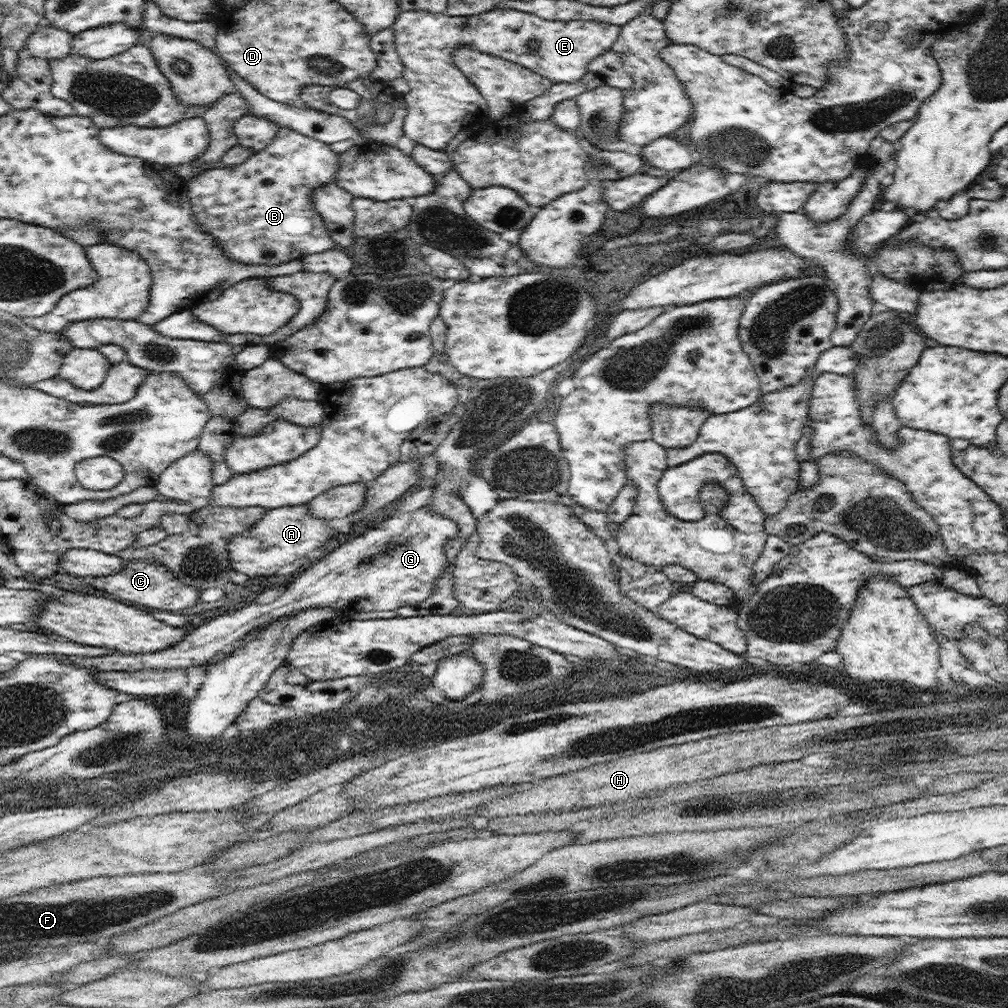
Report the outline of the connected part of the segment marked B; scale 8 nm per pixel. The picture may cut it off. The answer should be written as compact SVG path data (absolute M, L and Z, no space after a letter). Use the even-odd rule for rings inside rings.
M280 127L272 142L238 166L216 166L188 181L188 198L199 225L210 233L229 259L247 265L279 265L302 256L338 248L322 217L314 210L311 196L319 186L335 182L339 155L329 144L288 127Z

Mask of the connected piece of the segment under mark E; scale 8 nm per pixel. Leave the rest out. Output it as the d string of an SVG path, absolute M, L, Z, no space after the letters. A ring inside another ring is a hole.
M496 8L492 9L488 12L482 12L480 14L473 14L472 16L450 16L446 13L432 13L423 10L406 10L400 11L398 13L396 22L393 24L392 28L394 29L394 44L395 51L398 53L398 56L401 58L403 62L404 70L402 71L403 78L408 82L410 91L407 94L404 94L404 100L407 104L407 113L404 117L404 135L414 140L418 144L430 147L432 150L449 150L449 145L453 143L454 138L458 136L462 130L469 127L476 127L477 123L482 119L488 117L488 105L486 99L481 95L481 92L472 84L472 81L455 65L453 59L453 50L461 44L467 44L467 46L471 46L471 48L475 48L480 52L488 52L490 54L494 54L500 58L504 58L506 60L515 62L516 64L520 64L524 66L524 68L528 68L549 78L553 83L573 83L579 81L586 73L587 66L601 54L604 54L606 51L610 51L614 42L618 38L618 35L621 33L621 26L613 25L609 22L600 22L595 20L569 20L569 21L561 21L561 20L544 20L532 13L525 13L520 10L514 10L513 8ZM531 40L535 40L537 42L537 49L535 51L531 51L529 49L529 42Z

